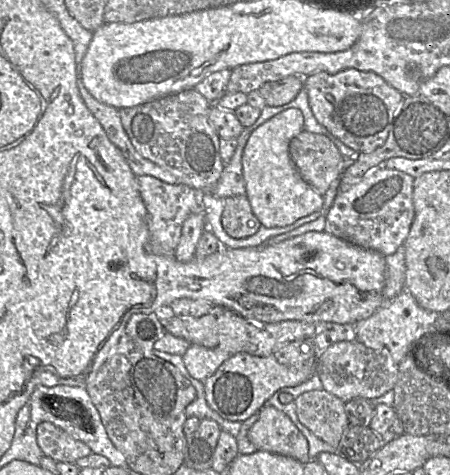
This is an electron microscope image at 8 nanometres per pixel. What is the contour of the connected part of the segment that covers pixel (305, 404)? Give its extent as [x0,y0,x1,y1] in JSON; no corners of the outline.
[296,388,349,448]

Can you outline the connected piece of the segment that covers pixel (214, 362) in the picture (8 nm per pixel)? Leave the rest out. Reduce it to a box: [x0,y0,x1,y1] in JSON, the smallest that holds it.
[182,345,231,381]

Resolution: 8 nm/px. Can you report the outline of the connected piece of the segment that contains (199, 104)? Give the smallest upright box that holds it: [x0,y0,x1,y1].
[118,89,224,192]

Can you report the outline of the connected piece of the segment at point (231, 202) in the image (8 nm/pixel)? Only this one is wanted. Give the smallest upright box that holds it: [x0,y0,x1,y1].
[221,195,262,238]

